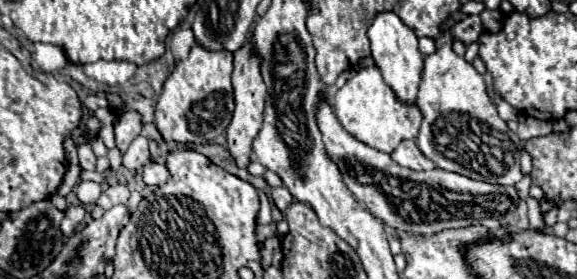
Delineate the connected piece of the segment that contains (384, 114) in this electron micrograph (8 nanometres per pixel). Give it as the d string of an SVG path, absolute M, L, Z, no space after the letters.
M367 67L357 71L333 97L333 111L339 123L355 135L359 141L375 147L377 151L391 153L403 139L415 139L419 131L419 107L403 107L395 99L393 89L383 81L377 67Z

